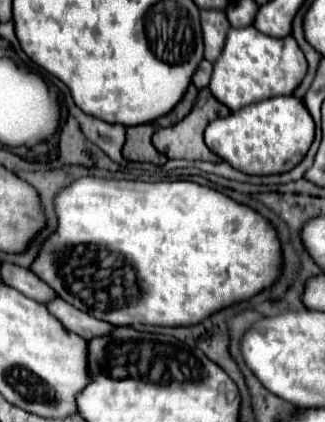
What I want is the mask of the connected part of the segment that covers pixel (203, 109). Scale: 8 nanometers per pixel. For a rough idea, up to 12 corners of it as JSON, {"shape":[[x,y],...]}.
{"shape":[[209,89],[191,113],[159,129],[153,145],[169,159],[219,163],[203,141],[211,121],[229,115]]}

